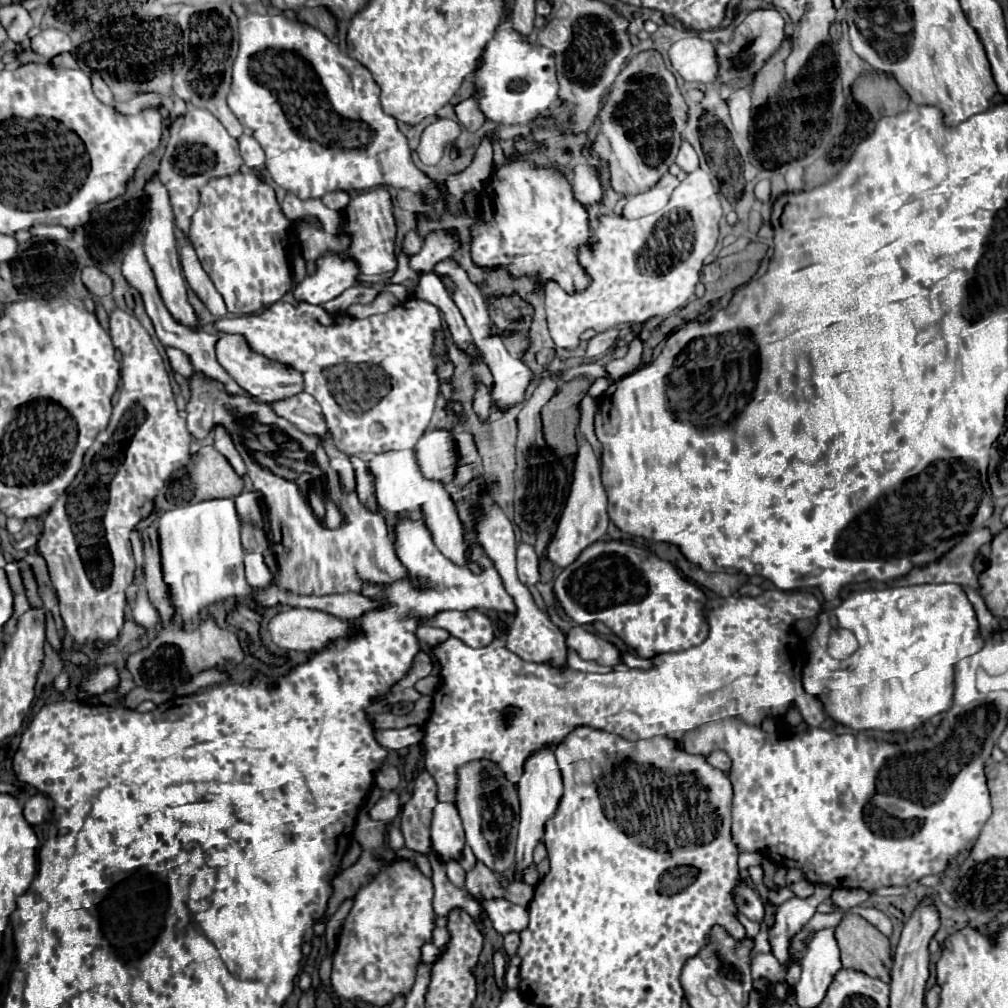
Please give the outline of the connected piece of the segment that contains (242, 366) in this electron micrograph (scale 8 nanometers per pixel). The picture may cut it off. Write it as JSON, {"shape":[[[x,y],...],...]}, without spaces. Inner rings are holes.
{"shape":[[[223,334],[217,342],[217,360],[225,368],[225,372],[251,396],[259,398],[261,402],[279,402],[283,398],[291,398],[295,394],[303,392],[303,374],[299,370],[279,364],[275,360],[269,360],[263,354],[257,354],[251,350],[249,342],[241,334]]]}

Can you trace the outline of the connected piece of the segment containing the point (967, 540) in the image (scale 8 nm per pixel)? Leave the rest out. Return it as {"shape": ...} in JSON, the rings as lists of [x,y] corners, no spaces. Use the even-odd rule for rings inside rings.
{"shape":[[[979,528],[969,532],[947,556],[939,562],[927,564],[923,568],[913,568],[905,578],[893,582],[895,586],[909,586],[909,584],[939,584],[939,582],[953,582],[959,586],[967,586],[967,580],[975,576],[973,560],[977,558],[983,544],[989,544],[993,538],[989,528]]]}

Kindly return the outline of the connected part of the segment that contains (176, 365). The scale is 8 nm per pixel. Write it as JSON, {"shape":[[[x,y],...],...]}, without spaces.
{"shape":[[[167,346],[167,348],[165,348],[165,352],[167,352],[169,362],[171,362],[171,366],[173,366],[173,370],[175,370],[175,372],[183,374],[185,378],[189,378],[189,376],[193,374],[193,366],[191,366],[191,362],[189,362],[187,354],[183,354],[181,350],[171,348],[171,346]]]}

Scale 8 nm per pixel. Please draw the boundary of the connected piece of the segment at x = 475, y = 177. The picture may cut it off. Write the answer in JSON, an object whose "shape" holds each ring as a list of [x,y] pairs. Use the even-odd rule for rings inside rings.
{"shape":[[[481,138],[481,146],[471,162],[471,166],[467,170],[463,170],[461,174],[449,176],[447,178],[447,188],[449,188],[449,200],[447,200],[447,208],[451,210],[451,214],[461,212],[461,198],[465,192],[471,190],[481,190],[485,180],[489,180],[493,172],[493,146],[491,146],[491,138]]]}

